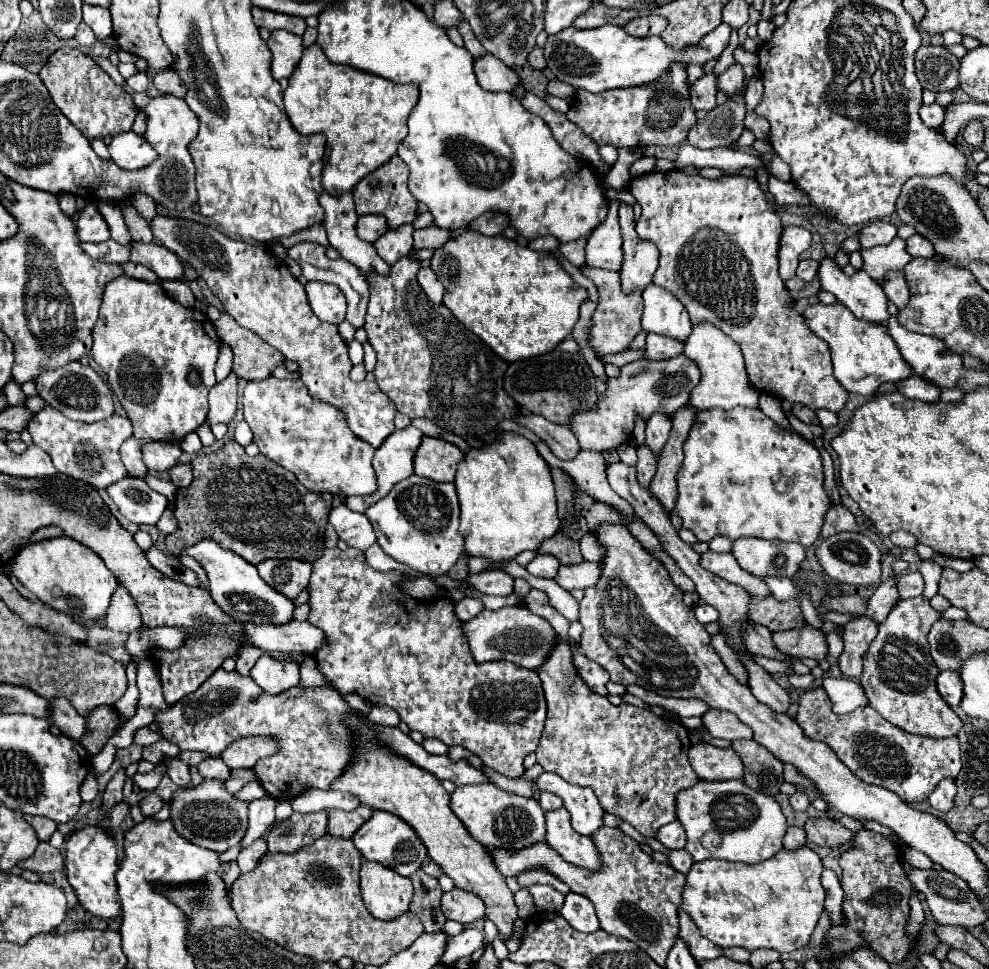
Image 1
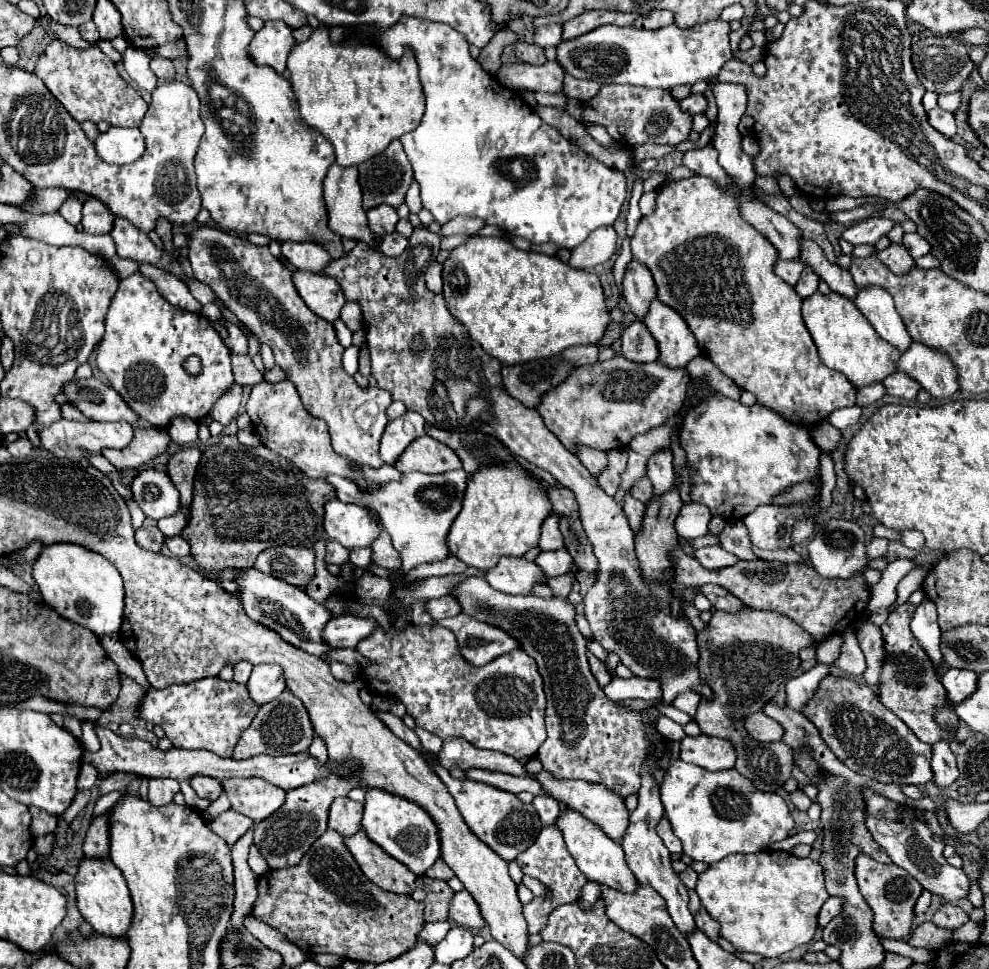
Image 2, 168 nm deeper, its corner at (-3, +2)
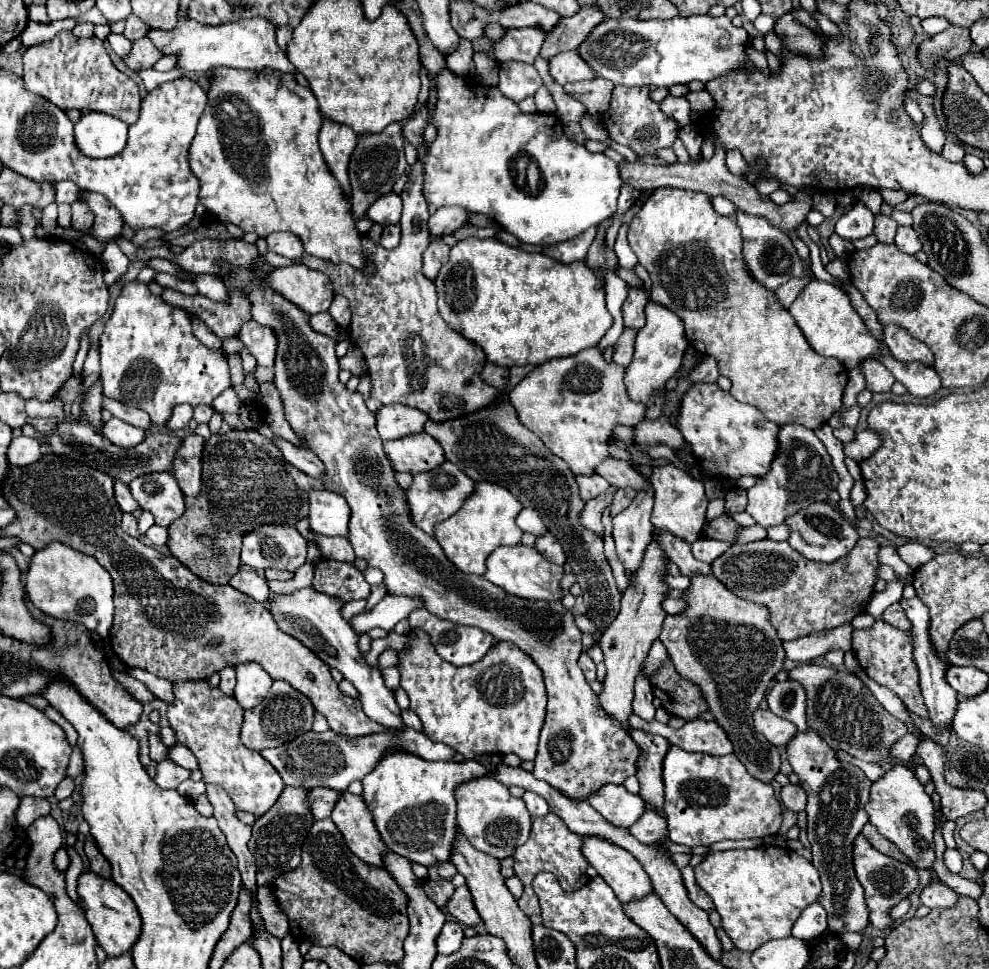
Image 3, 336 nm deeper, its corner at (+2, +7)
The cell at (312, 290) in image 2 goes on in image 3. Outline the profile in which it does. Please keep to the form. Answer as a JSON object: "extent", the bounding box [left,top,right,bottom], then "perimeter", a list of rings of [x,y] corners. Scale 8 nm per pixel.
{"extent":[267,265,333,313],"perimeter":[[[287,265],[287,267],[273,267],[271,273],[267,273],[267,285],[271,285],[271,289],[283,297],[287,297],[287,301],[291,301],[293,305],[297,305],[299,309],[303,309],[305,313],[321,313],[327,311],[331,301],[333,301],[333,285],[331,281],[325,277],[325,273],[309,269],[307,265]]]}

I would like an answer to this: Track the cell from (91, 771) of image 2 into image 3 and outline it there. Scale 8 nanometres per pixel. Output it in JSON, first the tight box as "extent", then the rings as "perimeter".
{"extent":[55,777,75,801],"perimeter":[[[65,777],[65,779],[59,783],[59,787],[55,789],[55,797],[57,797],[59,801],[61,801],[61,799],[67,799],[67,797],[71,797],[73,789],[75,789],[75,783],[73,783],[69,777]]]}

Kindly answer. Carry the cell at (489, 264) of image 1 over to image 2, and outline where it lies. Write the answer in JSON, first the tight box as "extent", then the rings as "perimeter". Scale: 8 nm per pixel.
{"extent":[442,236,610,366],"perimeter":[[[470,236],[450,252],[448,260],[444,262],[442,276],[448,310],[468,328],[468,334],[502,364],[514,366],[560,354],[570,346],[596,344],[604,336],[604,330],[610,322],[602,286],[596,274],[570,268],[556,256],[518,250],[510,240],[504,238]]]}

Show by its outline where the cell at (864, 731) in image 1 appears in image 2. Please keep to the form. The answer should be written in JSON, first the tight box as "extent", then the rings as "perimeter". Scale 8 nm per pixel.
{"extent":[802,674,934,786],"perimeter":[[[828,674],[802,708],[802,714],[818,728],[820,738],[836,758],[862,776],[896,786],[924,786],[934,778],[930,770],[932,744],[920,742],[896,714],[880,704],[876,692],[862,682]]]}

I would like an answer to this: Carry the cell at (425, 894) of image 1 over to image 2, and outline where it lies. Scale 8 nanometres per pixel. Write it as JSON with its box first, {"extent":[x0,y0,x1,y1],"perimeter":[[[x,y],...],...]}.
{"extent":[412,876,454,922],"perimeter":[[[418,876],[412,898],[426,906],[424,910],[426,922],[444,922],[448,920],[448,902],[452,894],[454,894],[452,888],[444,880]]]}

